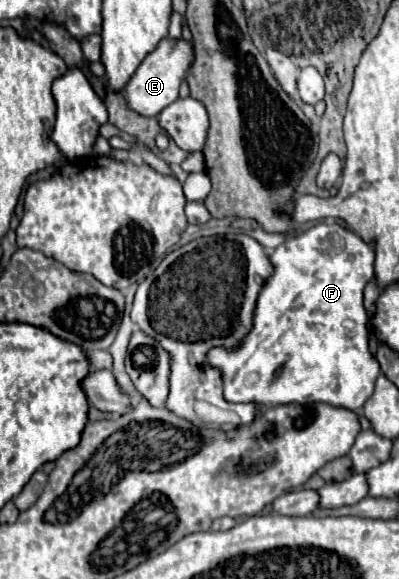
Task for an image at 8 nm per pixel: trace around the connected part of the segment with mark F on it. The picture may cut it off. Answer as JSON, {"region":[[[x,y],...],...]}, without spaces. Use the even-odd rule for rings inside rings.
{"region":[[[322,221],[270,251],[270,261],[274,265],[274,273],[258,295],[254,327],[246,335],[244,343],[234,351],[226,351],[222,347],[208,351],[206,363],[222,371],[224,399],[234,403],[256,401],[264,407],[324,401],[352,411],[362,409],[380,375],[380,363],[370,353],[368,315],[362,303],[364,287],[374,277],[374,243],[366,243],[348,227]],[[280,365],[282,373],[274,379],[274,369]]]}

